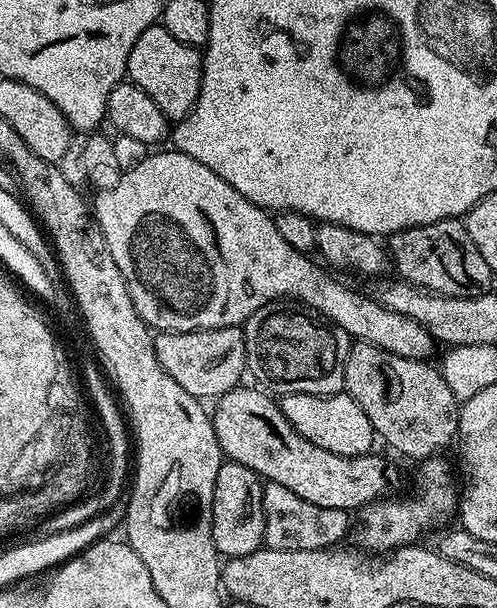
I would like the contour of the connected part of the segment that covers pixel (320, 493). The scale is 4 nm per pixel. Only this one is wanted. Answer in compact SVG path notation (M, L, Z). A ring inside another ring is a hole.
M238 387L227 391L222 397L216 398L212 406L211 416L215 435L219 439L219 447L222 454L228 460L239 463L247 467L258 478L280 483L282 487L287 487L287 491L295 491L299 499L307 499L307 503L315 503L315 507L335 507L346 511L359 511L362 506L370 505L372 501L378 500L381 493L389 485L389 477L385 474L385 461L381 457L373 457L372 452L364 453L358 457L344 457L323 451L315 447L303 435L299 435L291 423L281 411L280 404L276 400L272 401L265 393L260 393L257 389L245 389Z

